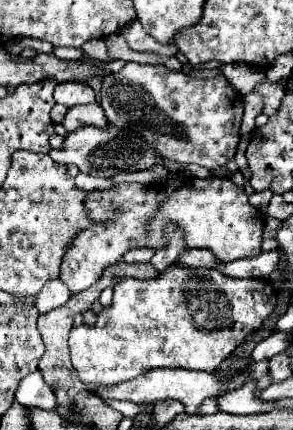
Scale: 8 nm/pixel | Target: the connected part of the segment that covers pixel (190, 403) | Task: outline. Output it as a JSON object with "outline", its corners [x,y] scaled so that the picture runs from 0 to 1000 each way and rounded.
{"outline":[[[543,856],[543,860],[509,860],[502,870],[433,884],[433,888],[406,888],[392,898],[345,898],[324,916],[352,930],[440,930],[461,940],[481,935],[536,935],[536,930],[611,930],[631,940],[631,958],[638,963],[672,963],[686,935],[700,926],[720,926],[747,912],[775,907],[775,888],[747,884],[734,870],[720,865],[686,865],[686,860],[625,860],[625,856]]]}

